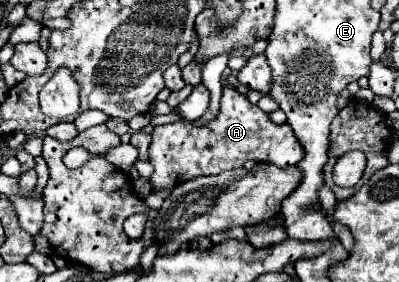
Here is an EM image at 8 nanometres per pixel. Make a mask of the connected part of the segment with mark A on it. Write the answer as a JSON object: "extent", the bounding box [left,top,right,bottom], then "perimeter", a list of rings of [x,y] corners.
{"extent":[149,87,305,189],"perimeter":[[[225,87],[219,115],[207,127],[195,127],[191,121],[175,121],[155,127],[149,145],[149,161],[155,171],[149,181],[153,189],[167,189],[197,175],[219,175],[227,169],[243,167],[249,159],[257,163],[273,163],[277,167],[291,167],[297,165],[303,155],[305,149],[287,123],[271,123],[269,117],[257,105],[249,103],[245,95],[233,87]]]}

